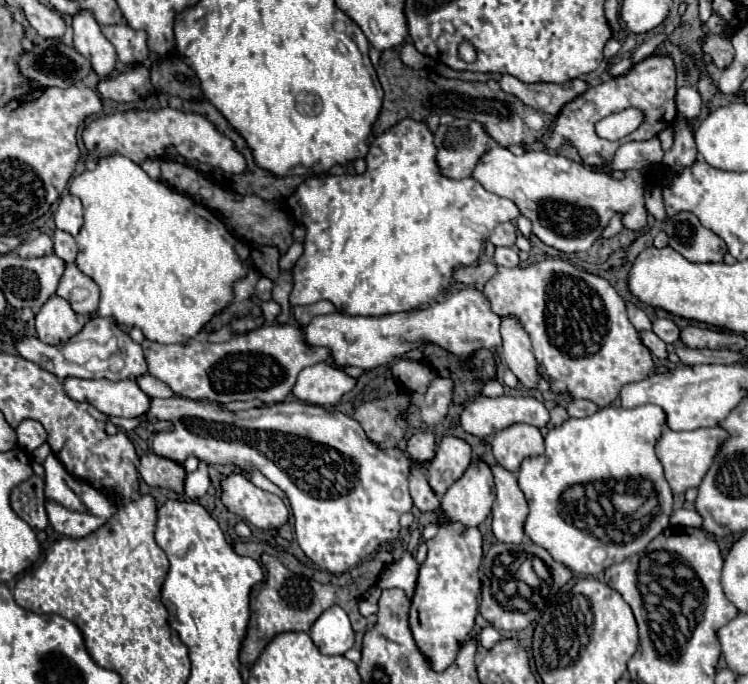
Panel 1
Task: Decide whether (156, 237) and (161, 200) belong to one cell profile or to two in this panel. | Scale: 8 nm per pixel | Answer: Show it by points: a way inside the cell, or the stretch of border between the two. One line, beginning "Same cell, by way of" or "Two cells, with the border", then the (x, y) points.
Same cell, by way of (160, 218)

